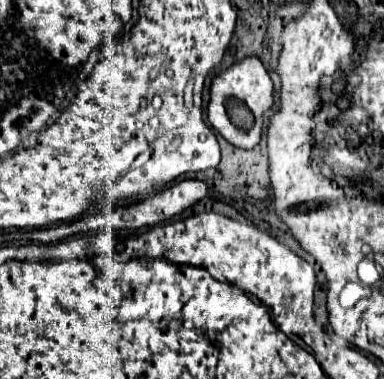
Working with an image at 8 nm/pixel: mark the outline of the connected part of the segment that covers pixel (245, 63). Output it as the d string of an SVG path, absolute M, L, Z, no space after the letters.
M255 56L243 58L231 64L227 70L217 74L211 82L211 96L207 104L207 118L211 126L233 146L251 150L261 140L263 114L273 106L273 82L263 68L261 60Z

